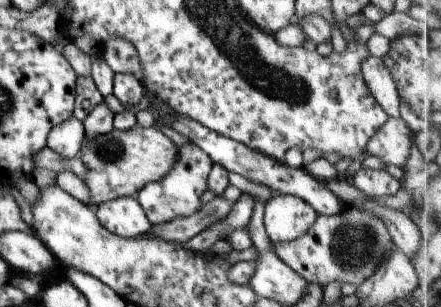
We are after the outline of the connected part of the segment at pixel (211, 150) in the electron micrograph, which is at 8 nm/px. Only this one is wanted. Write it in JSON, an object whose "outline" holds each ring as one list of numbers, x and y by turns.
{"outline":[[176,113,176,116,168,116,162,118,162,114,155,116,155,125,160,128,172,128,176,132,180,132,182,136,186,136,188,140,191,140,198,148,201,148,211,159,213,164,220,164,228,170,228,172,236,172,240,176,246,178,257,184,262,184,269,187,274,195,292,195,297,196,300,200,304,200,314,208,314,212,317,215,336,216,344,209,344,205,341,200,332,194,324,182,310,176,304,168,290,168,283,162,280,163,270,156,258,152,258,150,252,150,245,144,240,144,236,140,232,140,230,137,222,136,216,131,210,130,207,126]]}

